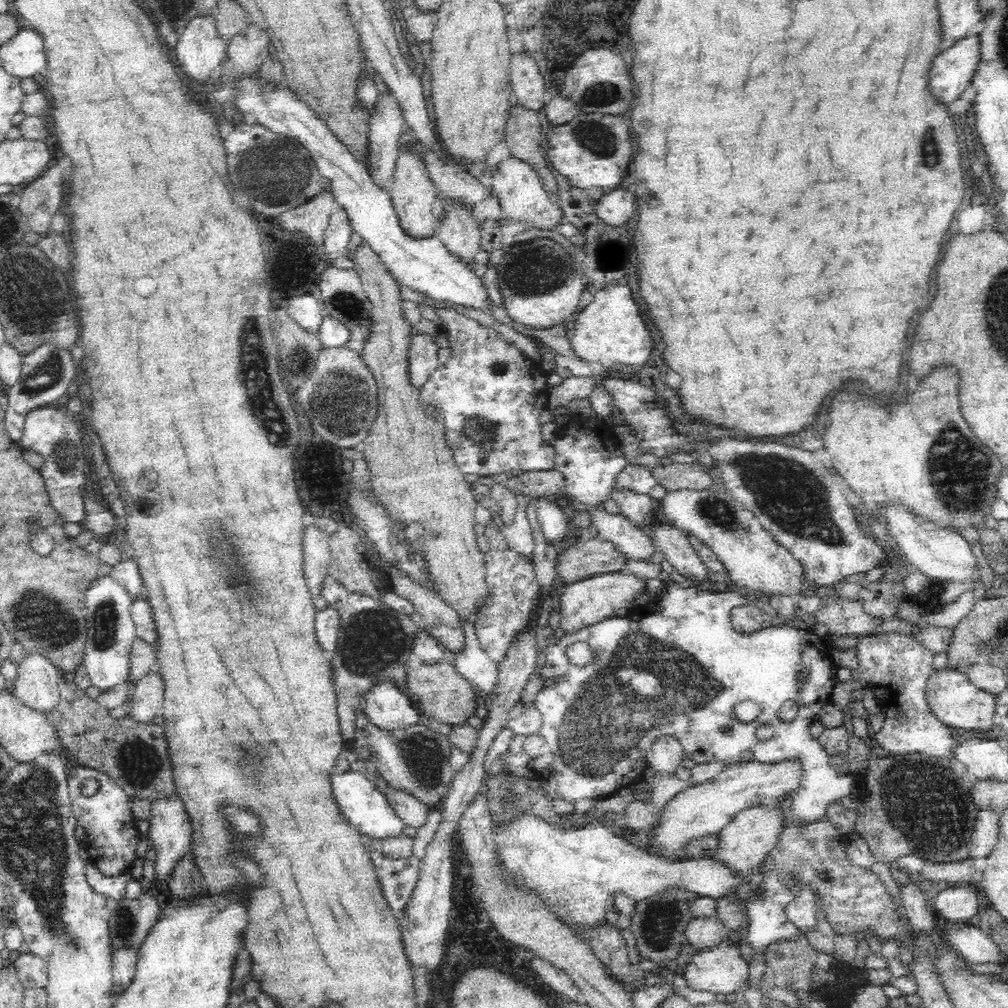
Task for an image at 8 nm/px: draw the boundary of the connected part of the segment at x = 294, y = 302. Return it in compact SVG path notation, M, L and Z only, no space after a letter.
M312 295L291 297L286 311L302 329L318 339L322 322L326 317L319 300L314 299Z

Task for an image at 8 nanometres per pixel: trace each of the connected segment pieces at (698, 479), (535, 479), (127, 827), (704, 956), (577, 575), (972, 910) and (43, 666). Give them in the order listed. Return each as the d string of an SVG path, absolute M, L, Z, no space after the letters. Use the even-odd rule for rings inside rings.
M688 463L657 464L654 467L654 475L658 477L658 484L664 486L666 490L677 489L678 487L710 489L714 484L710 472L698 470Z
M556 467L522 471L518 476L508 478L506 485L514 492L522 492L526 496L552 497L560 492L562 488L566 489L566 477L564 472Z
M73 767L69 769L68 788L72 809L78 819L78 824L85 828L86 851L90 862L98 866L102 872L108 875L117 875L129 872L132 861L136 857L136 846L140 842L140 834L136 827L137 820L130 809L130 795L108 775L98 772L96 768ZM87 776L96 776L102 783L100 794L94 798L84 798L80 792L79 782Z
M728 932L712 946L700 947L685 968L687 985L694 990L740 994L749 983L749 961L744 958L743 932Z
M599 536L559 552L556 576L566 585L604 571L622 571L626 569L628 557L618 543Z
M952 886L931 900L933 911L948 921L973 922L978 915L978 896L972 886Z
M25 652L12 681L13 694L28 707L49 713L59 701L59 682L64 670L40 652Z

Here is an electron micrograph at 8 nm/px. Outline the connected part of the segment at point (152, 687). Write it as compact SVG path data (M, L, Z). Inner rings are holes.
M152 669L147 675L142 676L140 680L136 681L136 686L130 696L133 704L131 714L140 721L150 721L155 716L162 714L164 711L165 691L165 679L160 675L159 670L154 671L154 669Z

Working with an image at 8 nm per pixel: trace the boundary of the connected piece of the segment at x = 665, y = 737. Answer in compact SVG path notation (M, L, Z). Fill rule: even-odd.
M668 731L660 733L652 739L651 745L646 750L646 759L655 771L671 775L680 765L683 753L684 748L680 738Z

